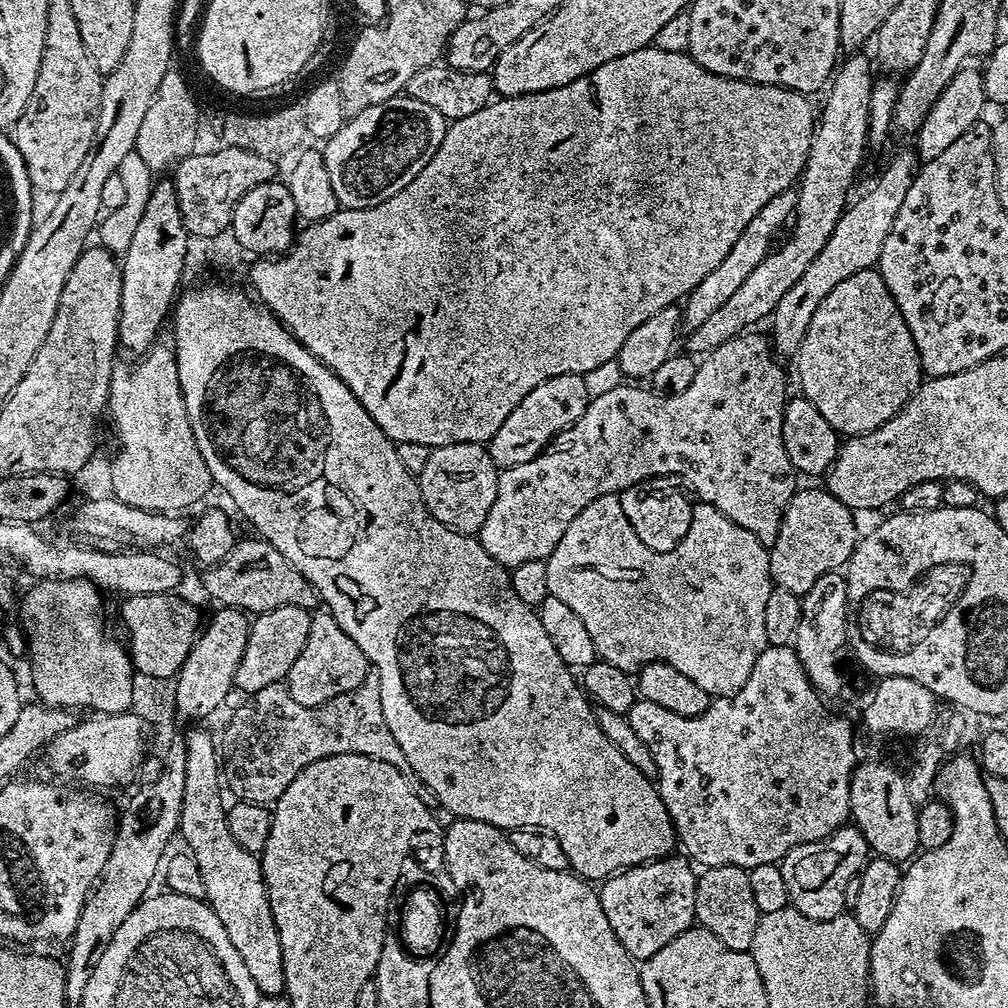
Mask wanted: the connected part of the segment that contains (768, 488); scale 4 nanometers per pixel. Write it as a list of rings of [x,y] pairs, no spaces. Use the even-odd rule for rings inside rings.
[[[752,334],[734,336],[707,353],[696,365],[694,382],[690,382],[690,386],[686,386],[686,390],[682,390],[682,394],[653,396],[651,391],[644,386],[628,386],[632,388],[621,386],[609,390],[606,394],[591,397],[584,408],[584,412],[574,421],[571,428],[565,428],[563,432],[553,436],[552,443],[540,455],[535,456],[530,462],[522,462],[522,466],[503,469],[496,478],[494,506],[490,506],[490,514],[486,514],[486,522],[482,522],[478,533],[480,545],[486,550],[488,557],[504,565],[505,569],[508,570],[514,569],[524,562],[547,561],[548,556],[554,550],[554,546],[558,546],[562,534],[566,534],[566,526],[570,526],[570,522],[574,522],[576,515],[582,510],[586,510],[586,506],[590,506],[590,502],[594,502],[599,496],[619,494],[624,488],[632,487],[648,477],[662,476],[679,477],[687,487],[688,484],[692,487],[692,490],[690,489],[691,495],[699,503],[714,506],[723,516],[730,518],[730,522],[750,530],[750,534],[757,536],[765,546],[771,545],[780,529],[780,517],[784,514],[784,508],[790,503],[794,495],[794,489],[792,489],[794,473],[786,458],[780,437],[781,415],[784,413],[786,403],[784,372],[776,365],[775,360],[777,361],[777,359],[770,349],[769,341],[763,335],[762,337],[750,335]]]

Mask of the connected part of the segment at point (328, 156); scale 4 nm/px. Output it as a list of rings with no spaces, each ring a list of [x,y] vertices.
[[[405,94],[390,98],[386,102],[378,102],[378,106],[366,106],[366,110],[359,112],[357,116],[349,116],[345,119],[343,126],[338,130],[338,134],[334,134],[330,139],[323,141],[322,151],[324,154],[324,165],[326,166],[326,175],[330,178],[330,187],[334,190],[334,198],[337,205],[344,210],[363,210],[365,208],[373,208],[379,204],[386,202],[388,198],[394,198],[394,194],[398,194],[398,190],[409,187],[414,178],[422,170],[424,161],[430,152],[430,144],[428,148],[428,124],[424,121],[425,113],[419,104]]]

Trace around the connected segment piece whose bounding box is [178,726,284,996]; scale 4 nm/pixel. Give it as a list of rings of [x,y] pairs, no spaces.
[[[192,726],[188,737],[182,740],[184,745],[184,782],[180,789],[180,814],[178,817],[178,836],[184,839],[183,847],[192,857],[196,865],[196,873],[200,876],[202,896],[218,914],[218,922],[226,930],[226,938],[230,938],[230,946],[238,950],[238,958],[246,962],[246,970],[250,970],[250,978],[254,978],[254,986],[258,986],[261,996],[280,996],[284,991],[284,971],[282,970],[282,954],[280,939],[274,926],[272,911],[268,906],[268,895],[264,890],[264,875],[260,870],[259,859],[253,853],[242,850],[230,838],[228,819],[225,809],[220,809],[220,796],[216,793],[222,784],[221,769],[218,767],[218,748],[214,736],[204,726]]]

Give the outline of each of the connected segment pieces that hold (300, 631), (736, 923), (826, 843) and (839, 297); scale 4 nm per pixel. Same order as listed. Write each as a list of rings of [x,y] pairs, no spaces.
[[[278,606],[278,610],[259,613],[248,629],[242,660],[236,670],[235,687],[239,691],[241,688],[244,694],[251,694],[262,690],[262,686],[281,683],[287,677],[290,666],[294,666],[294,658],[302,654],[311,621],[309,609],[298,606]]]
[[[738,866],[705,868],[696,878],[696,920],[699,927],[710,930],[722,946],[739,952],[749,951],[754,942],[754,930],[761,912],[754,906],[754,894],[750,891],[750,878],[745,869]]]
[[[855,826],[839,828],[834,834],[818,842],[800,844],[779,861],[782,882],[786,882],[788,903],[797,908],[808,920],[829,920],[845,911],[846,886],[855,880],[869,859],[870,849],[866,838]]]
[[[865,270],[846,278],[845,281],[838,282],[834,286],[834,290],[830,290],[824,300],[820,302],[817,308],[812,309],[812,317],[810,322],[804,329],[804,337],[801,344],[796,347],[794,355],[796,361],[796,376],[800,379],[799,391],[805,400],[809,400],[812,408],[831,428],[841,437],[861,436],[870,430],[874,430],[878,426],[882,426],[882,422],[886,422],[890,418],[894,418],[894,414],[898,414],[898,410],[902,410],[902,406],[910,399],[913,392],[920,387],[922,383],[922,373],[920,371],[920,359],[916,356],[916,347],[914,346],[910,334],[906,331],[903,320],[900,319],[899,312],[896,311],[896,303],[892,300],[892,295],[886,291],[884,284],[881,283],[879,275],[875,271]]]

